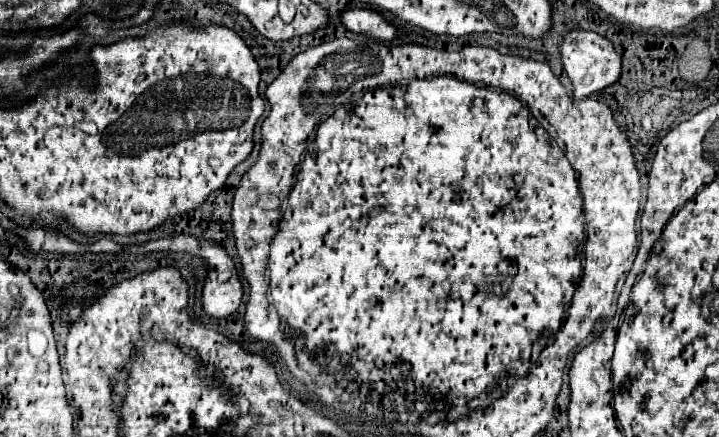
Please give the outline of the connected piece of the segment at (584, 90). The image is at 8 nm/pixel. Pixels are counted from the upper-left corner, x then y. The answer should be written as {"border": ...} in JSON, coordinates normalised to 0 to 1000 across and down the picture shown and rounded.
{"border":[[[793,66],[787,71],[787,80],[782,85],[779,98],[779,130],[782,130],[782,149],[798,195],[798,227],[812,227],[821,213],[837,208],[840,199],[851,195],[860,185],[862,176],[862,126],[854,117],[851,98],[826,76],[826,71],[812,71],[812,66]]]}

